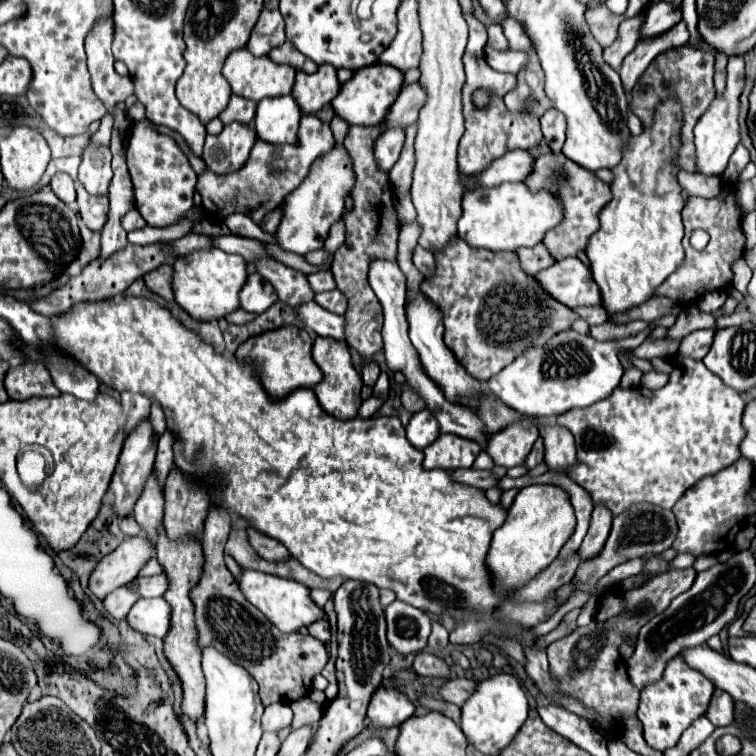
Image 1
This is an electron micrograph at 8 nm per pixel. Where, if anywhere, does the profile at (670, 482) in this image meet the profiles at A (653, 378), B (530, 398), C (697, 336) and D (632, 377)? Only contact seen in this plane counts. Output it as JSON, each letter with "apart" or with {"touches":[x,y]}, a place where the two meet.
{"A":{"touches":[658,387]},"B":{"touches":[586,405]},"C":{"touches":[690,356]},"D":{"touches":[630,387]}}

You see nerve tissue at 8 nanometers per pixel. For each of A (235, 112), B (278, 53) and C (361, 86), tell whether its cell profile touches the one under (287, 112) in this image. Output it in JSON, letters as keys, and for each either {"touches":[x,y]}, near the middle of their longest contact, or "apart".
{"A":{"touches":[254,113]},"B":"apart","C":"apart"}

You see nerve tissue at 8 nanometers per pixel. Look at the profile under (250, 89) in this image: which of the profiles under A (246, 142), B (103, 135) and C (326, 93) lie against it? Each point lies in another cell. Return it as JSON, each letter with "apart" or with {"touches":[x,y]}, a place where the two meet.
{"A":"apart","B":"apart","C":{"touches":[293,82]}}

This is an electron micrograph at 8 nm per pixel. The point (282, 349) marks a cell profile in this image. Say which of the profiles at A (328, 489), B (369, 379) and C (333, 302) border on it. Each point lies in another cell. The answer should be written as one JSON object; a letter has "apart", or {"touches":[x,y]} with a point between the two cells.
{"A":{"touches":[263,387]},"B":"apart","C":"apart"}

